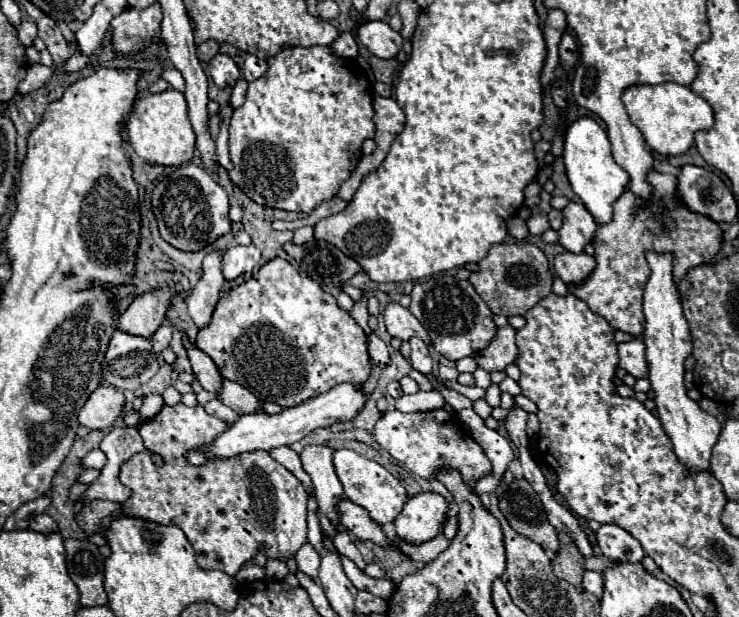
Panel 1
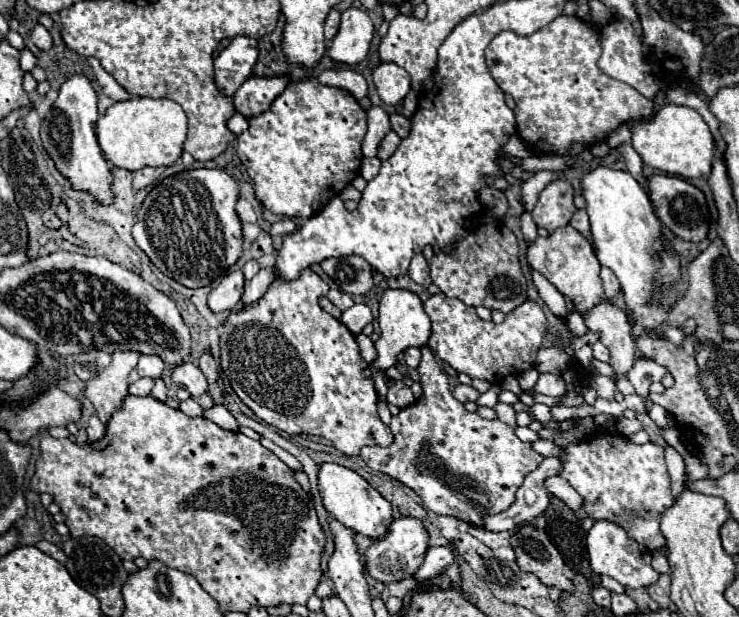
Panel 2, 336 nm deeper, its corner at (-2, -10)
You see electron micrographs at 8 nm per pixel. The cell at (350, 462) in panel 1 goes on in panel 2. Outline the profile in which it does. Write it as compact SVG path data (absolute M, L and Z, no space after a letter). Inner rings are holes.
M321 464L319 492L321 492L327 512L357 534L377 540L385 534L385 530L393 522L391 502L385 500L365 478L361 478L357 472L345 468L341 464Z

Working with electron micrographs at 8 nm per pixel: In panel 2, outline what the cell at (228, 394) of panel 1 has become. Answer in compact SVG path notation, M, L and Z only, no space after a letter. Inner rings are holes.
M185 362L185 364L181 364L181 366L175 366L173 372L171 372L171 378L173 378L173 382L175 382L179 388L189 390L193 398L203 396L203 394L209 390L205 374L203 374L193 362Z

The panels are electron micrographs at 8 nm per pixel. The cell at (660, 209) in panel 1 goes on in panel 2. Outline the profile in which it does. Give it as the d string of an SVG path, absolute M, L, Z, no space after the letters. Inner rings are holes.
M637 354L633 368L627 372L627 380L635 386L637 394L647 396L649 394L649 386L653 382L661 382L665 374L667 374L667 370L663 366L659 366L653 360Z

